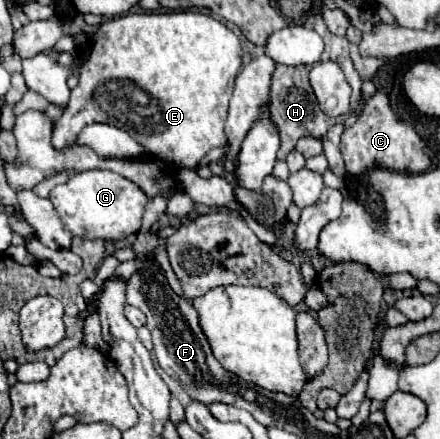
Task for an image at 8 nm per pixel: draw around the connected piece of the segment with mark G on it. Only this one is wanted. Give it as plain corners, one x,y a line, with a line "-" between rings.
87,170
73,174
65,184
55,186
49,194
49,200
53,202
65,228
73,236
81,236
89,240
93,238
119,240
139,232
141,216
145,212
145,204
149,198
137,184
115,172

